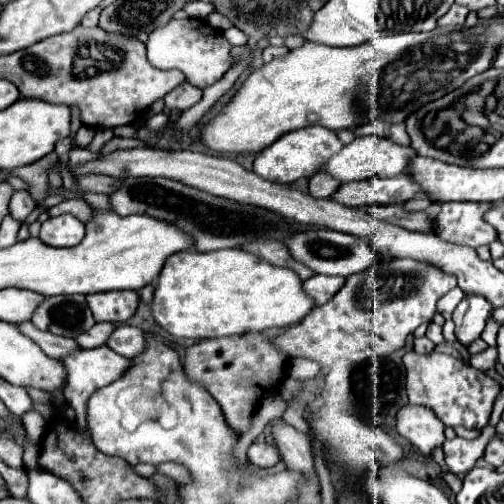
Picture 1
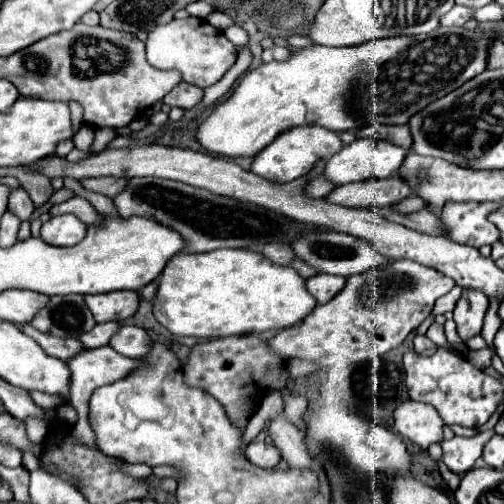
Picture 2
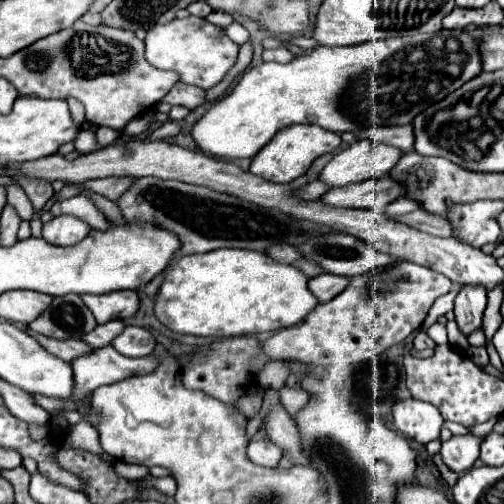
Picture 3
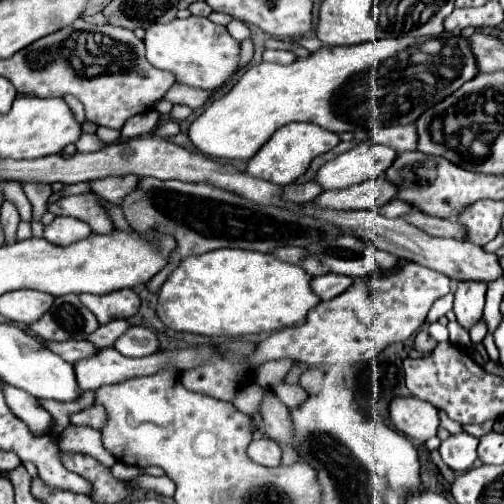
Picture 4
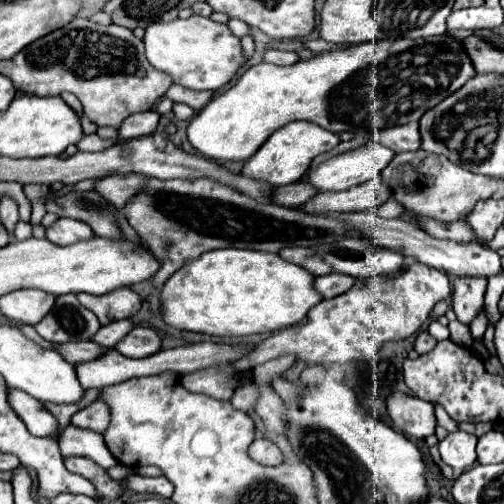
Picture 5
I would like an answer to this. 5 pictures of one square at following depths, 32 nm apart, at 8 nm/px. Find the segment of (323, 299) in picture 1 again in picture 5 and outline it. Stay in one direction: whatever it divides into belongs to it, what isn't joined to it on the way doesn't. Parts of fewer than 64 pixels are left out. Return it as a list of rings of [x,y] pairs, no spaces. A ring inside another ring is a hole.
[[[332,272],[332,274],[326,274],[326,276],[318,276],[314,286],[324,298],[334,298],[334,296],[340,296],[340,294],[348,292],[356,282],[358,280],[352,278],[352,276]]]

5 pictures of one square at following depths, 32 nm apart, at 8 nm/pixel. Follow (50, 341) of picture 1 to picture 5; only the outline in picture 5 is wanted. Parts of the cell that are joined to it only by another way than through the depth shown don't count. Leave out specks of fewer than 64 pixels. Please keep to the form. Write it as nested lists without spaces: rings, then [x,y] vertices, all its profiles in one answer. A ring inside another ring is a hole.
[[[76,342],[76,344],[64,344],[56,348],[64,360],[68,360],[70,364],[80,364],[80,362],[90,362],[92,358],[98,358],[106,352],[106,348],[102,348],[100,344],[94,344],[94,342]]]

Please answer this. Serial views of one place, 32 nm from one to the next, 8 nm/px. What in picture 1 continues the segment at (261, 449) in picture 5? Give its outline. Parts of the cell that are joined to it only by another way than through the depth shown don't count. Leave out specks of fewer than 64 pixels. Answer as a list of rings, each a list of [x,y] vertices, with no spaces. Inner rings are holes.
[[[252,442],[248,448],[248,460],[258,468],[272,468],[278,464],[280,454],[276,446],[268,442]]]

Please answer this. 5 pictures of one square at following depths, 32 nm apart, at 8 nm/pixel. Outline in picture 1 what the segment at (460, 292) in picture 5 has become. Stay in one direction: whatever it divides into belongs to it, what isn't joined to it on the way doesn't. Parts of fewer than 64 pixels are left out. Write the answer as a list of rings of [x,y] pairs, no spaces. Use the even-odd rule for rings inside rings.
[[[466,294],[462,302],[456,306],[454,310],[456,336],[464,346],[468,346],[482,334],[490,310],[492,306],[488,304],[488,300],[484,300],[484,296],[470,296],[470,294]]]

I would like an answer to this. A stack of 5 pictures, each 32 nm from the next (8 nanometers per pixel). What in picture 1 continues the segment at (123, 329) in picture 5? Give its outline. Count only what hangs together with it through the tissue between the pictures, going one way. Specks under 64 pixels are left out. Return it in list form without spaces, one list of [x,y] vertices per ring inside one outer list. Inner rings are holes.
[[[112,322],[94,324],[88,332],[82,332],[80,336],[76,336],[76,342],[80,344],[80,348],[98,348],[98,346],[106,344],[106,340],[110,338],[110,334],[114,330],[116,330],[116,324],[112,324]]]

